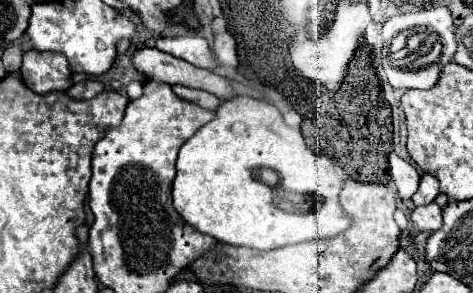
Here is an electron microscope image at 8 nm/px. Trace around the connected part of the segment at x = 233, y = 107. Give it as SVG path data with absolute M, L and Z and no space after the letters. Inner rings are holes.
M236 97L234 101L224 101L216 111L216 119L206 123L180 147L172 205L188 225L220 243L270 251L310 239L334 237L338 231L346 229L350 221L338 203L342 181L344 177L334 159L314 153L306 145L300 129L286 125L274 105L252 97ZM266 169L276 173L274 185L262 175Z

